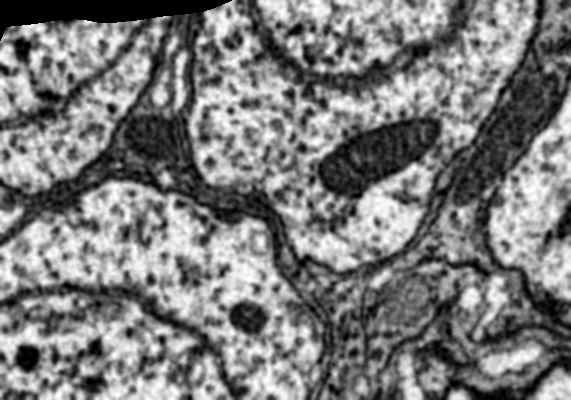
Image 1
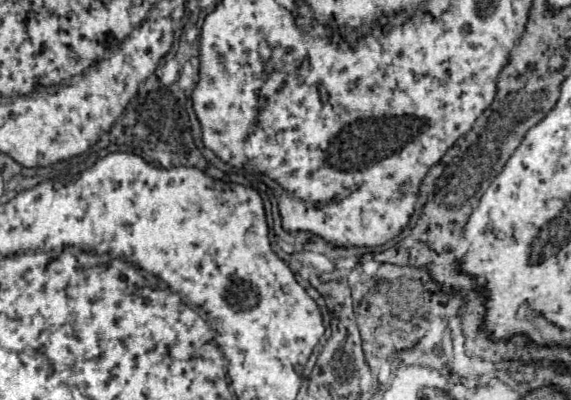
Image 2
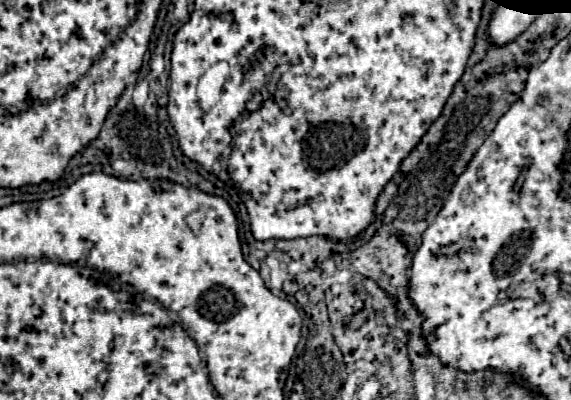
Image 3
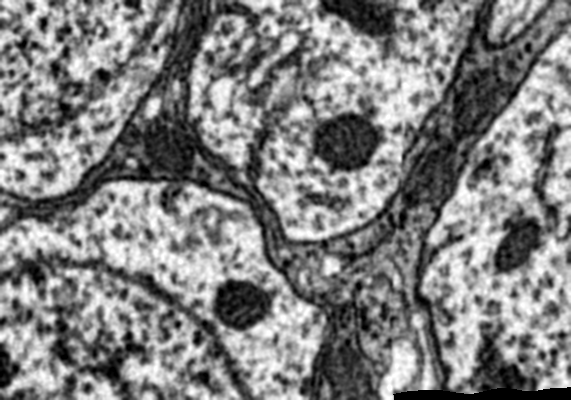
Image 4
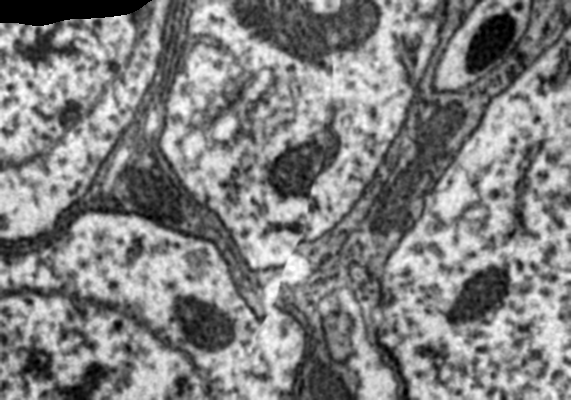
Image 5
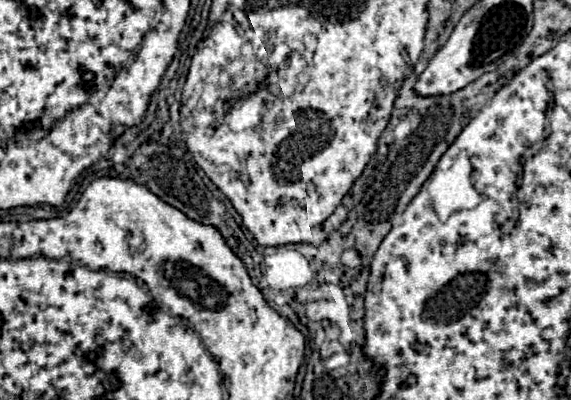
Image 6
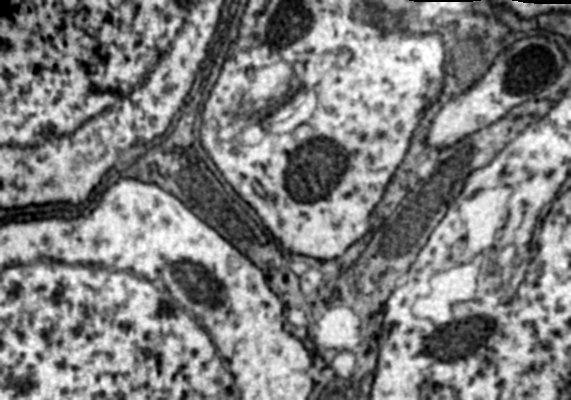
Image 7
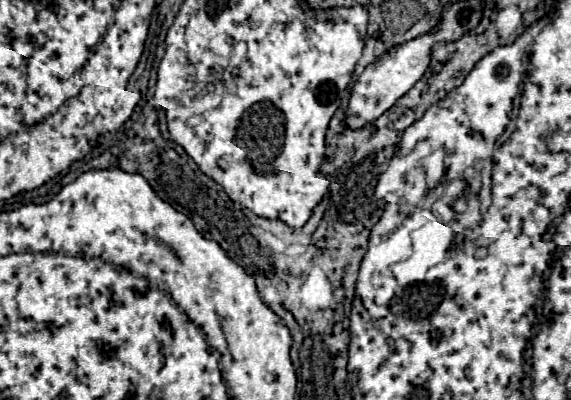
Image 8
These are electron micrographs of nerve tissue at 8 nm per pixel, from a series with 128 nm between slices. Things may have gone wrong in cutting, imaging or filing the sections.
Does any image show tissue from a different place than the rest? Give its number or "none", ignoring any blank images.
none

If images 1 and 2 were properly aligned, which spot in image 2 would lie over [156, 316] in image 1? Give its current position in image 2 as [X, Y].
[148, 289]

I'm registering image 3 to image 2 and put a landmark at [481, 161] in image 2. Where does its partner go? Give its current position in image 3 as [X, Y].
[452, 164]

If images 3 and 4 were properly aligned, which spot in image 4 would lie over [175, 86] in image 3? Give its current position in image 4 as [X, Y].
[190, 86]

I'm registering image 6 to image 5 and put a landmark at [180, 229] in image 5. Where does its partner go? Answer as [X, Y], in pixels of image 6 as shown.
[191, 204]

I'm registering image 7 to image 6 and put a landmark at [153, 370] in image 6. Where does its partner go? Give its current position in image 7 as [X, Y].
[172, 375]

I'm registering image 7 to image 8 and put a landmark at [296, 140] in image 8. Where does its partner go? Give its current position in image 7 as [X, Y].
[346, 180]

